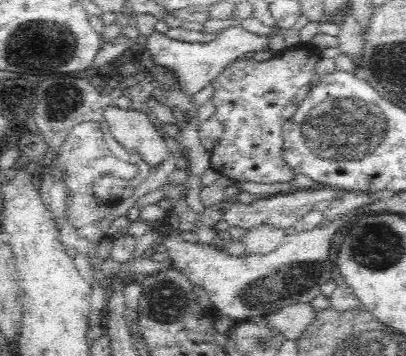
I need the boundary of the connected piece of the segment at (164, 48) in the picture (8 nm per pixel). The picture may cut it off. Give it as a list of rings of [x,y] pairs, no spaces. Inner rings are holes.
[[[228,28],[210,43],[203,44],[173,40],[159,32],[148,36],[147,41],[146,47],[153,57],[155,66],[171,71],[183,96],[189,96],[189,98],[193,98],[197,93],[211,86],[233,63],[245,60],[247,53],[263,53],[271,49],[268,38],[241,28]]]

